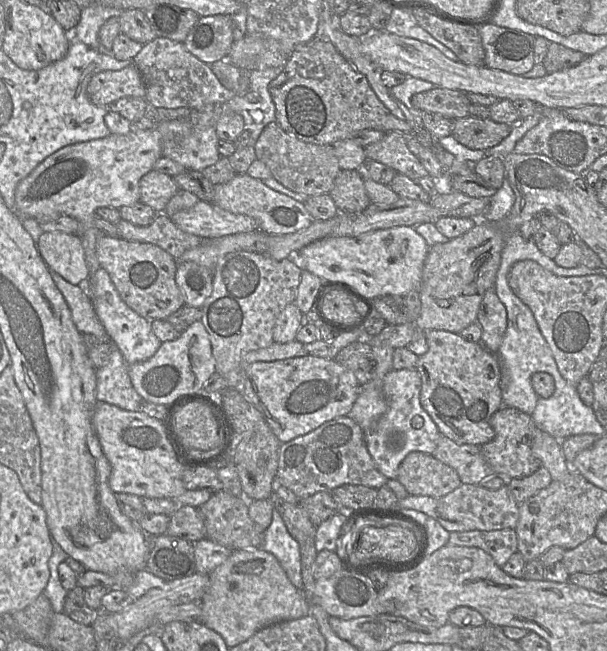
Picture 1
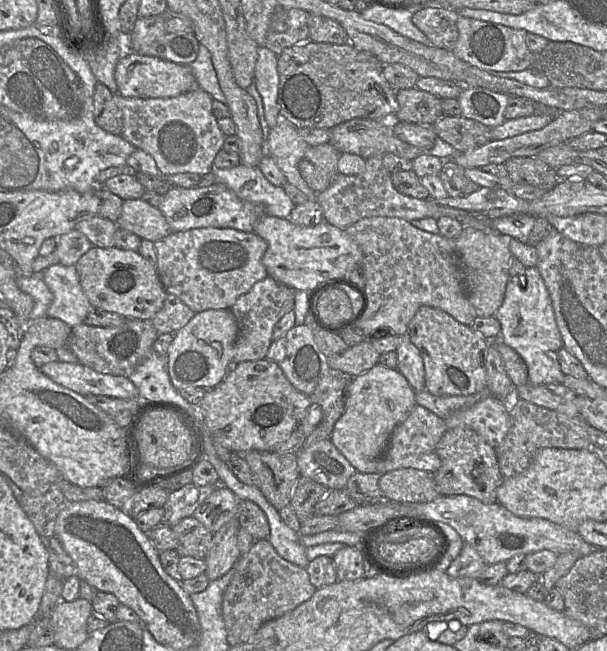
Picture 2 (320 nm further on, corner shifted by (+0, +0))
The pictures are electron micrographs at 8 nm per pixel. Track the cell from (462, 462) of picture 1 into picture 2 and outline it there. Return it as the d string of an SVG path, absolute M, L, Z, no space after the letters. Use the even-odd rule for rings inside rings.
M416 404L405 420L393 430L387 447L378 461L377 473L382 475L401 468L416 468L435 473L441 466L436 445L447 429L443 418Z

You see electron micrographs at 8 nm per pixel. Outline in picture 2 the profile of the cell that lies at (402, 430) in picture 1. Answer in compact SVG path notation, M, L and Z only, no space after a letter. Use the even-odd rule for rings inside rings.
M408 333L401 335L401 343L396 352L398 355L397 369L405 376L415 392L424 390L425 370L423 359Z

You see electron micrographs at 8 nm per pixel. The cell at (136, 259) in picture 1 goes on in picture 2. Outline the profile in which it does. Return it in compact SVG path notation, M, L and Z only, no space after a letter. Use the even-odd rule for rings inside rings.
M93 246L76 263L76 270L82 289L95 308L117 313L128 320L151 320L164 305L167 292L159 278L157 269L139 252L123 250L118 247Z

